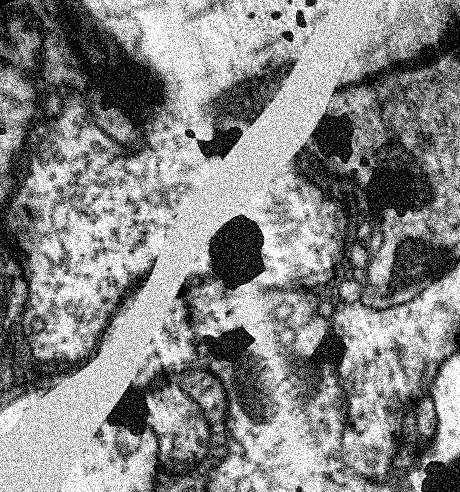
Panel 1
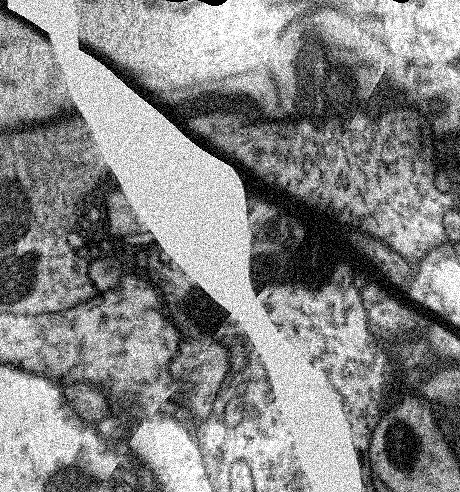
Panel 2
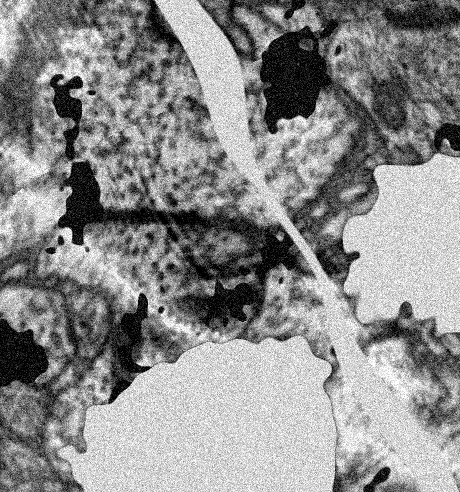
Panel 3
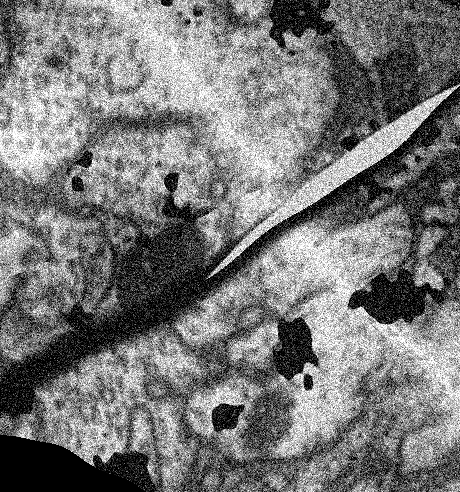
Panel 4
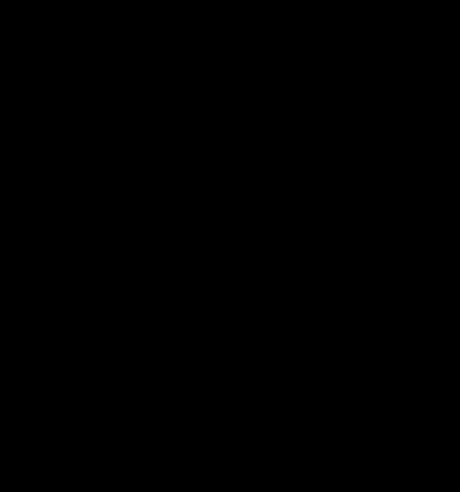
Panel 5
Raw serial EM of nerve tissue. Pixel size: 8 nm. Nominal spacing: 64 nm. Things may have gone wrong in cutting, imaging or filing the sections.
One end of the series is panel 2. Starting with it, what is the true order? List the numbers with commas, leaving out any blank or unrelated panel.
2, 1, 4, 3

